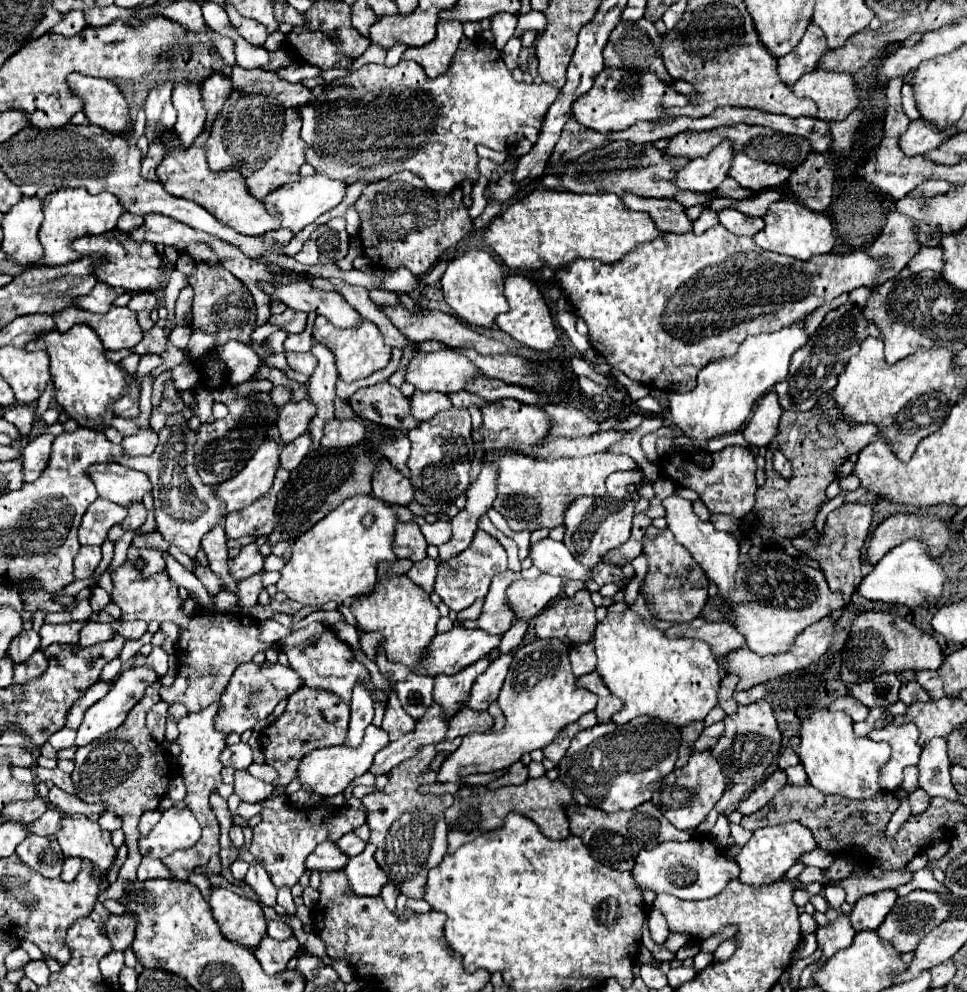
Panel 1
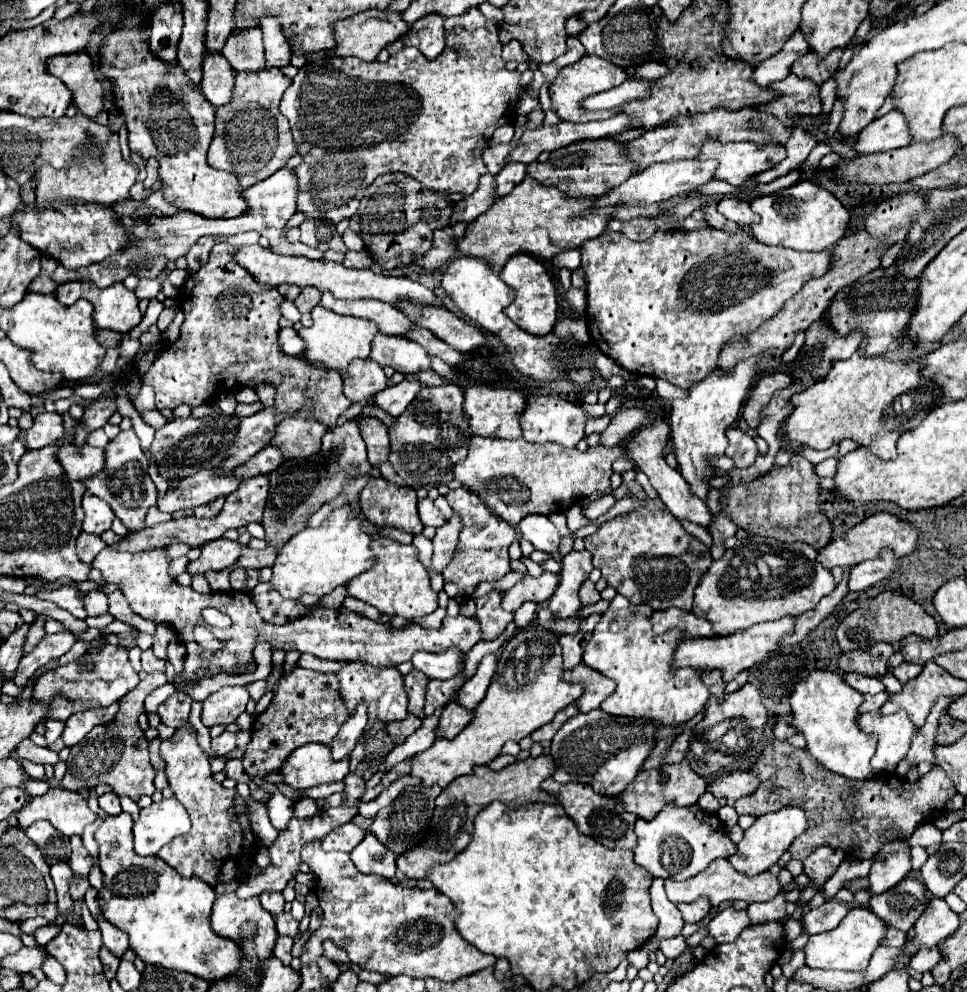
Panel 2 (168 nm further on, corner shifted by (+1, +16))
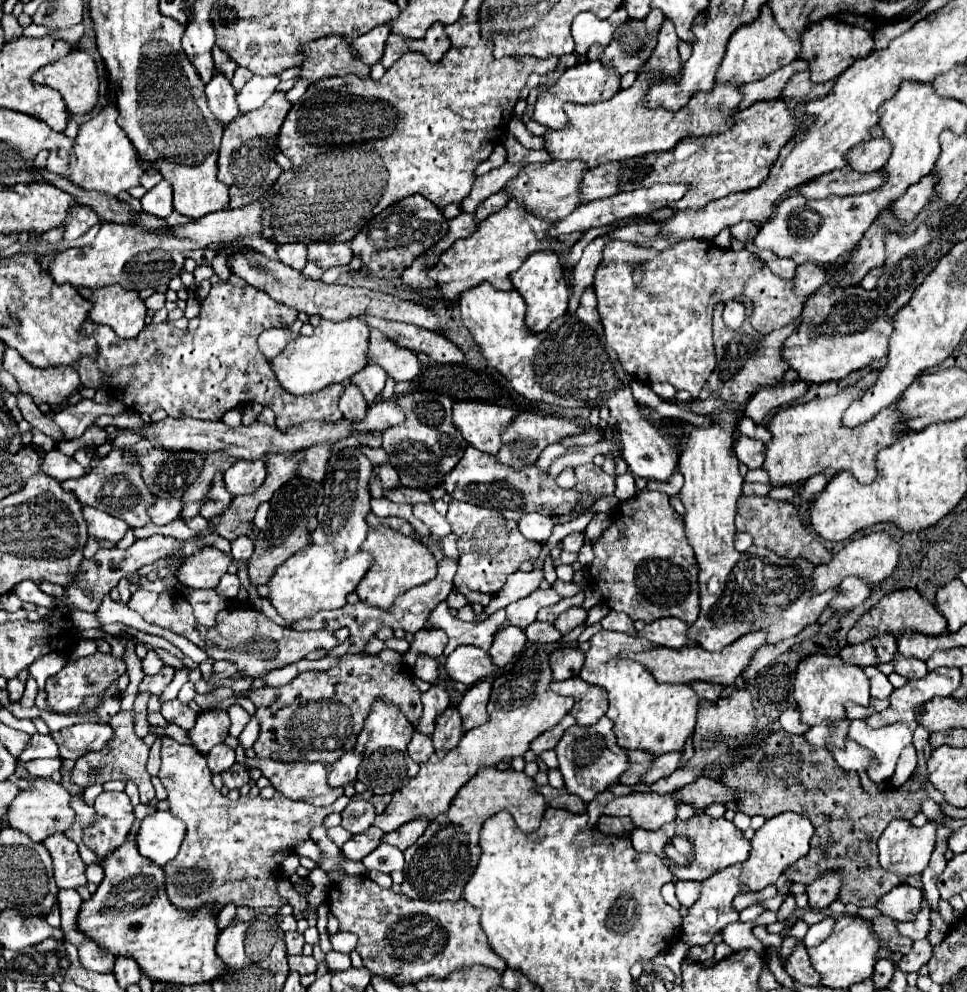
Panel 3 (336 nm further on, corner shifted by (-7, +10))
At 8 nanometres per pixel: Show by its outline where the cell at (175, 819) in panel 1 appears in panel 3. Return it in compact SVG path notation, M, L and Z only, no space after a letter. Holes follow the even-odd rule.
M169 810L147 816L141 822L141 828L135 836L141 856L153 860L159 866L165 866L169 860L173 860L181 848L181 842L185 838L187 826L175 818Z

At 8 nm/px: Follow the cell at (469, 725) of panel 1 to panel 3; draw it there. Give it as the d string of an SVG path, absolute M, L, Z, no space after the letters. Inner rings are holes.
M447 708L437 720L435 720L435 732L433 732L433 746L435 754L441 758L457 748L457 744L463 738L463 720L457 712L457 708Z

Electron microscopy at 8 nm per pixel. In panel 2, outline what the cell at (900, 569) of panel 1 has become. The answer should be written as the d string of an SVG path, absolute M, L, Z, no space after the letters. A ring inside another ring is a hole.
M883 550L879 558L859 562L849 570L849 590L861 592L879 580L885 580L899 568L899 558L891 550Z

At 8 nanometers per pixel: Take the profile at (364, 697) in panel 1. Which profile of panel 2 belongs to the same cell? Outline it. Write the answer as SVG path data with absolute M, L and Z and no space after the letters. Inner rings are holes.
M359 704L357 712L341 726L339 734L329 744L333 760L343 760L353 752L363 728L365 728L365 724L367 724L367 704Z

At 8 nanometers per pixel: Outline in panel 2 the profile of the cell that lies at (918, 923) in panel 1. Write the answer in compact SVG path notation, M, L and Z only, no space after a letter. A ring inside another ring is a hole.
M905 878L895 888L879 896L871 896L869 908L887 924L907 932L923 914L927 890L917 878Z

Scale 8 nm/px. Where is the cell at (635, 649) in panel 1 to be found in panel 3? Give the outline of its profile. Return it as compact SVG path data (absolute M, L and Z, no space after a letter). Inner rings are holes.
M601 630L589 640L589 644L591 648L587 650L585 666L579 676L589 684L597 684L607 690L607 718L615 722L619 746L625 750L651 750L657 756L665 752L681 752L697 722L697 710L701 702L697 692L691 686L659 684L643 664L633 662L625 656L625 652L653 650L655 646L647 642L647 638L641 638L637 634L631 636L613 630Z

